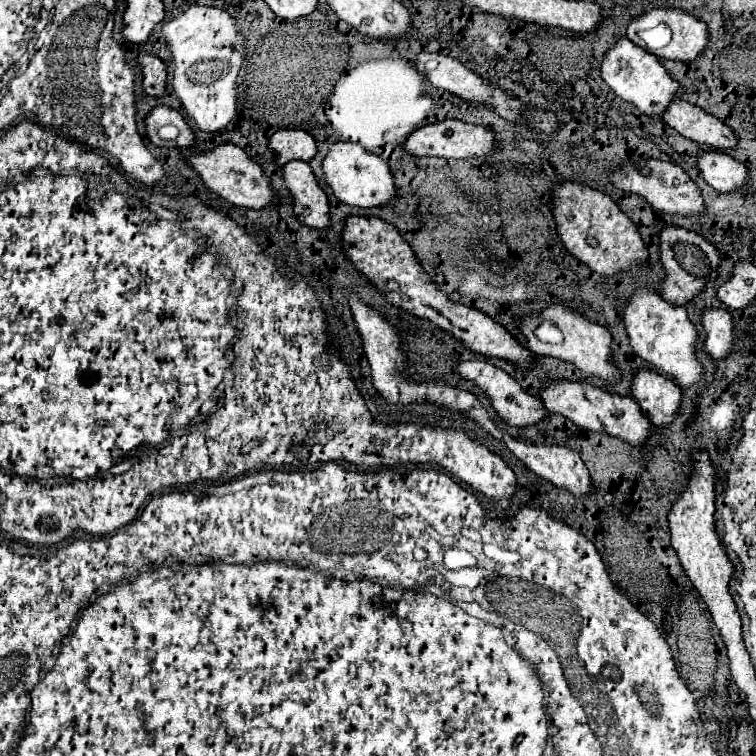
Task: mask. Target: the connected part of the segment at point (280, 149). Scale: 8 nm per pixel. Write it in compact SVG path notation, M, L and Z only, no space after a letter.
M279 130L271 136L269 148L275 152L275 164L285 166L291 160L309 162L317 154L317 140L305 130Z

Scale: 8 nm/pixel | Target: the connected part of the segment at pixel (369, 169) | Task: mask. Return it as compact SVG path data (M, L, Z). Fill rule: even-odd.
M337 142L331 146L327 156L323 158L323 172L327 184L333 188L335 198L349 206L381 208L391 204L397 196L397 188L389 164L381 156L371 154L365 148L351 142Z

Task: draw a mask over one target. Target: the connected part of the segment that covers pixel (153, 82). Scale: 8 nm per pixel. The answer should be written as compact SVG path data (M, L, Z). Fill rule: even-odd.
M147 52L139 54L139 66L143 72L143 88L149 96L161 98L165 94L165 84L167 84L167 66L163 64L161 58L151 56Z

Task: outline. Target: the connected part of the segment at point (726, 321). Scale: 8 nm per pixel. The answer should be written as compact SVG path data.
M703 310L701 322L705 328L705 350L713 354L713 358L725 358L733 346L737 346L737 336L733 330L733 318L727 310Z

